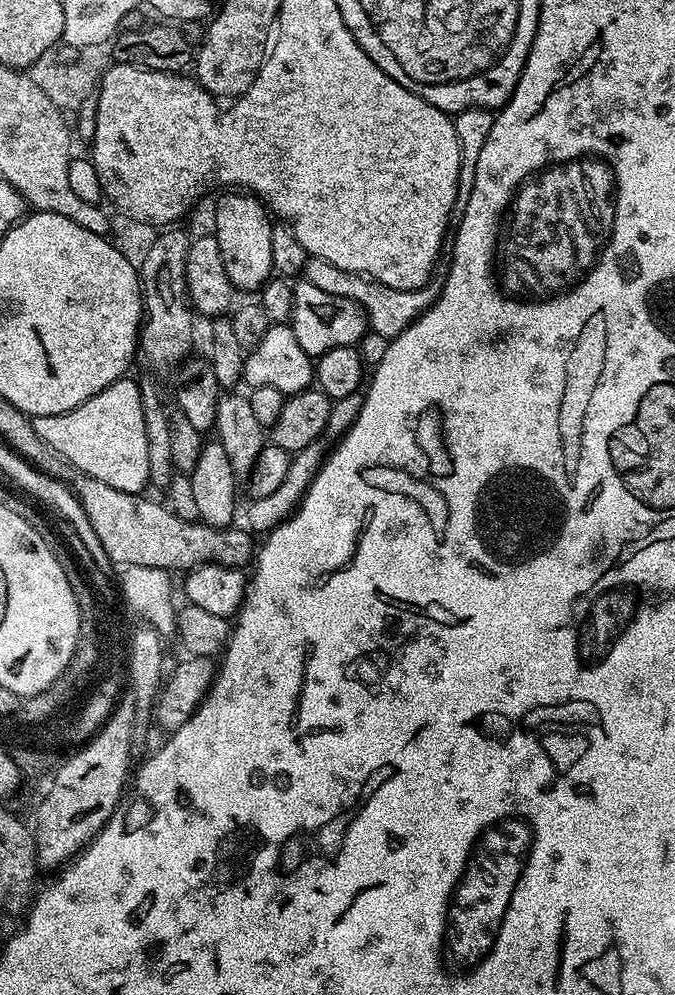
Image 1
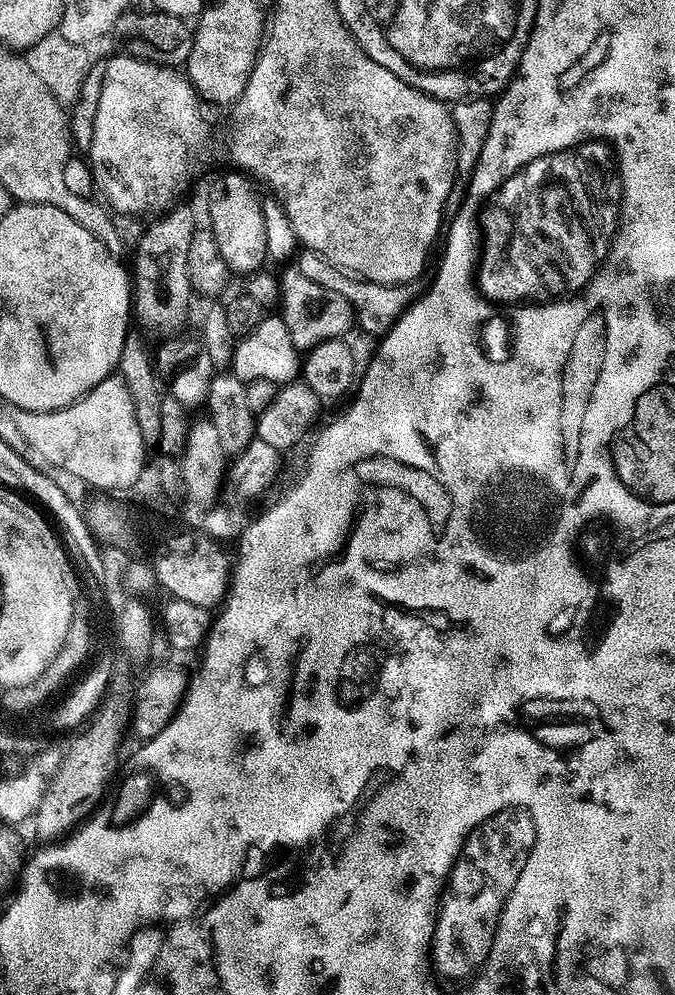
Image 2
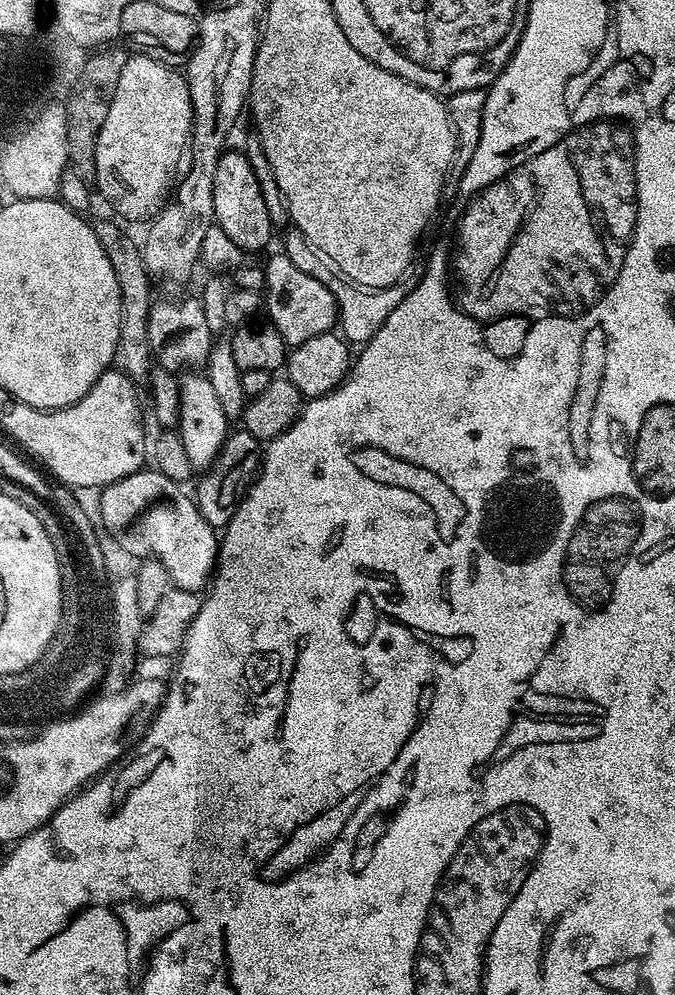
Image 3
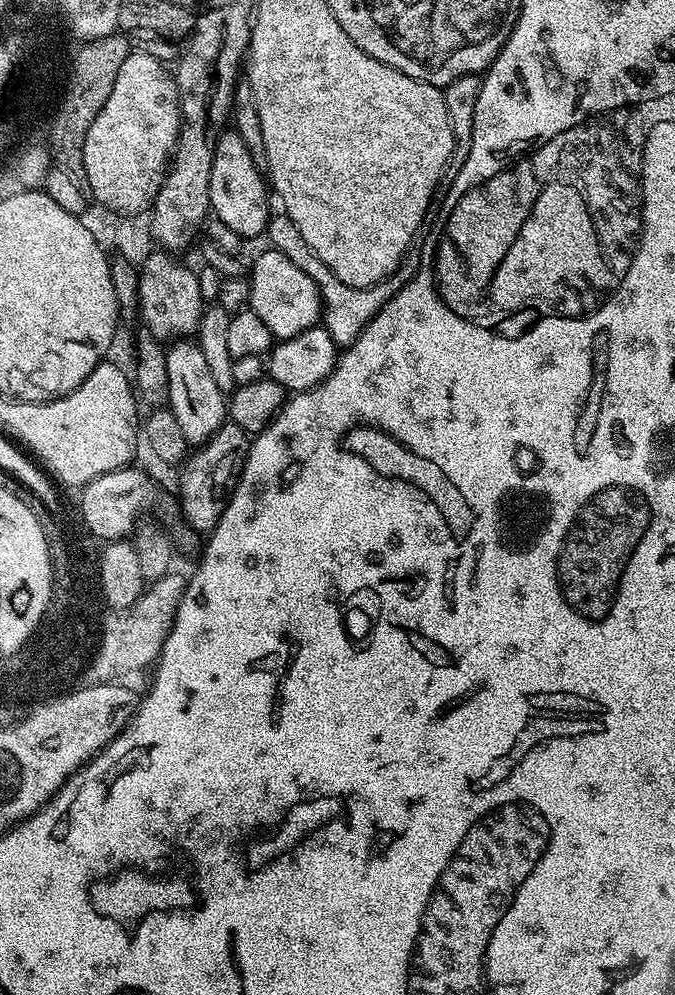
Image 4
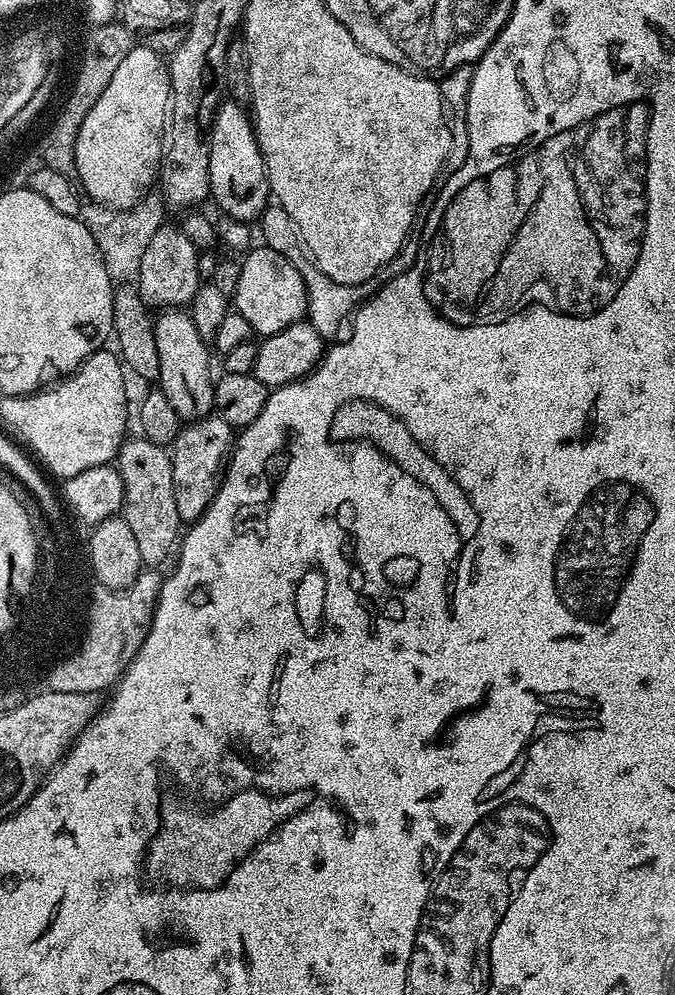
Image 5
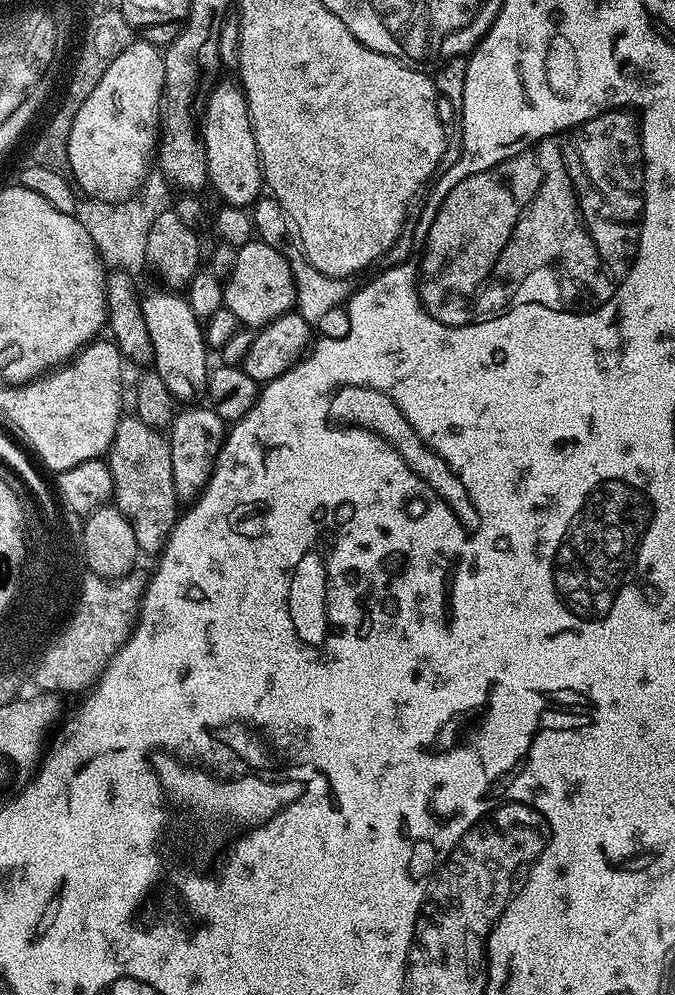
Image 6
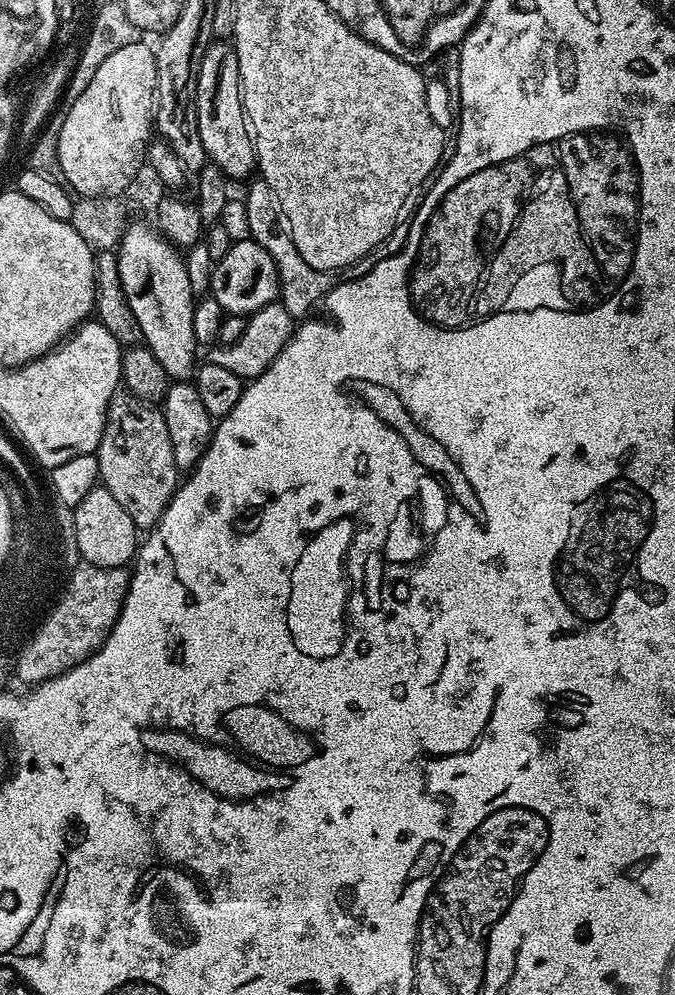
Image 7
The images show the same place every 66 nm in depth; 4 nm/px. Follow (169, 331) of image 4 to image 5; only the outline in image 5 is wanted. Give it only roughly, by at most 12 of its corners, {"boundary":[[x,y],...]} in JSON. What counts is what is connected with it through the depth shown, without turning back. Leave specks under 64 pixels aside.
{"boundary":[[163,226],[141,258],[140,296],[180,310],[201,286],[200,249]]}

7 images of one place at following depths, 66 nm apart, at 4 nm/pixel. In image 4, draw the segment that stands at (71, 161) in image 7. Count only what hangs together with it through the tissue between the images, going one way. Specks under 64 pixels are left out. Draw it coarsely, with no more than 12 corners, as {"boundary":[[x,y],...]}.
{"boundary":[[132,50],[86,134],[91,199],[155,205],[182,127],[167,67]]}

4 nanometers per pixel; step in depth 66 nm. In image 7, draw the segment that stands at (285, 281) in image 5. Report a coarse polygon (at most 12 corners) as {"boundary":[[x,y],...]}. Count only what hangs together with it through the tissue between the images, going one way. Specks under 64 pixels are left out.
{"boundary":[[255,240],[215,261],[210,296],[247,318],[277,303],[274,260]]}

